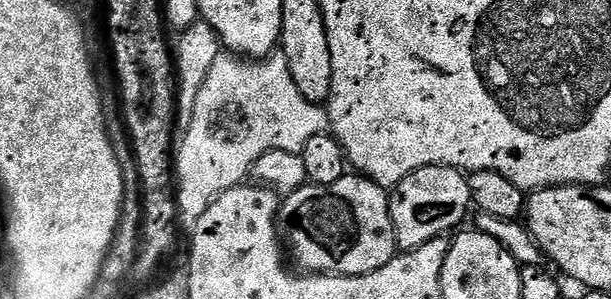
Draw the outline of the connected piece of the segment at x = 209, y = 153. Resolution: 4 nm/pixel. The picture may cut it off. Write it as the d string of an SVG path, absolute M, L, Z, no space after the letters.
M282 52L272 53L264 59L245 59L245 66L237 66L237 86L233 86L229 94L201 94L194 101L194 108L197 112L193 112L189 128L182 131L173 162L179 222L187 228L195 227L201 216L205 216L205 208L209 208L221 192L240 185L254 162L257 162L255 172L260 183L277 190L283 188L285 192L299 189L307 179L302 157L305 144L309 144L313 136L329 130L326 109L320 103L310 102L301 96L297 84L293 84L293 76L289 76L289 64Z

